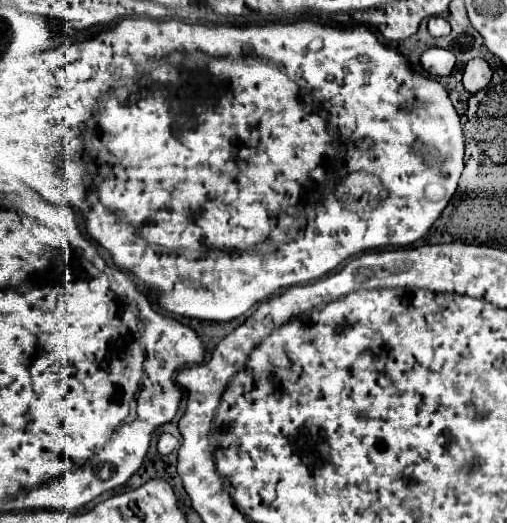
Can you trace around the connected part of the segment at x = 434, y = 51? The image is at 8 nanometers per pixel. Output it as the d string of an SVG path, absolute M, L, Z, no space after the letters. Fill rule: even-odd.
M432 47L422 55L422 67L432 75L432 77L442 77L450 75L456 65L456 57L448 49Z

